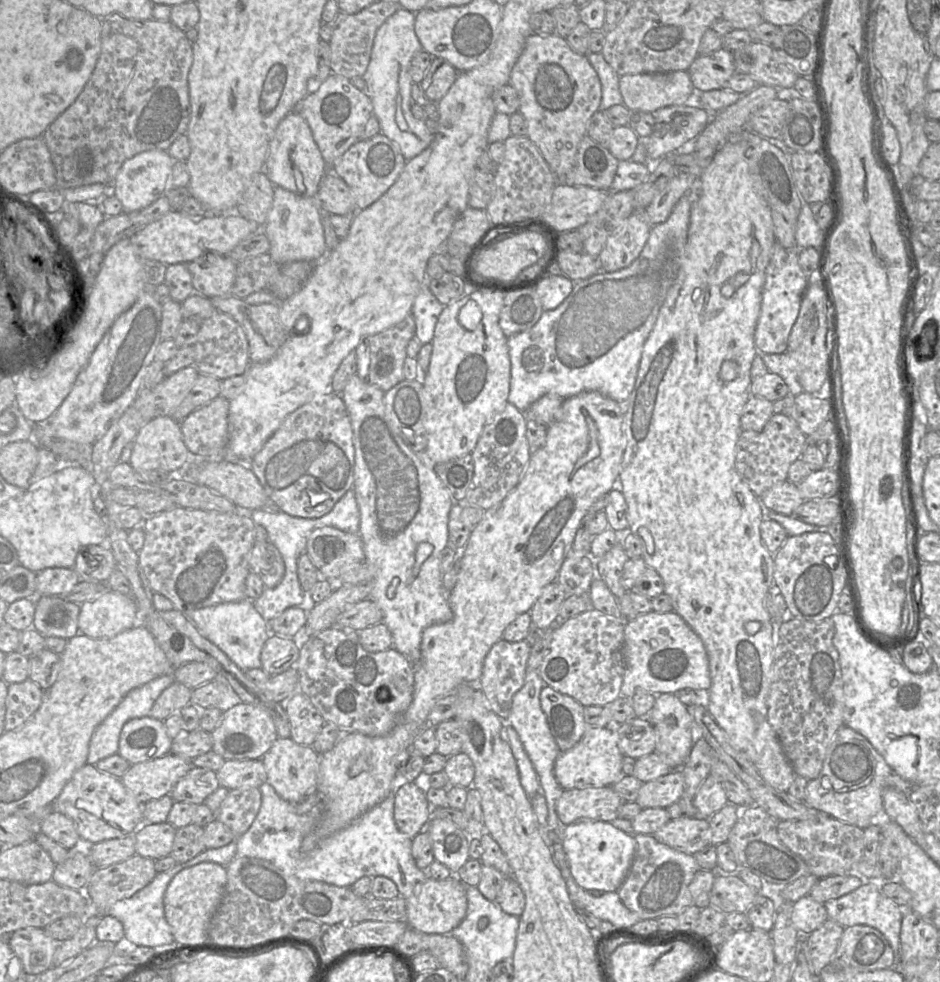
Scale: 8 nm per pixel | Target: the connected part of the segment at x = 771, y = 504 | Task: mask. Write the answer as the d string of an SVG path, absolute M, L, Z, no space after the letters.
M790 481L773 485L760 497L764 508L784 515L791 515L805 501L798 486Z

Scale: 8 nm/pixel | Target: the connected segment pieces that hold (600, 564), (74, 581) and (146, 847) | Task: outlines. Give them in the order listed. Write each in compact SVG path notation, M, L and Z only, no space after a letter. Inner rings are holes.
M618 542L597 562L598 573L609 590L621 599L626 590L621 584L624 564L629 557Z
M47 568L37 572L37 596L63 595L80 582L73 568Z
M168 822L140 825L133 834L136 854L153 860L168 856L172 851L176 830Z

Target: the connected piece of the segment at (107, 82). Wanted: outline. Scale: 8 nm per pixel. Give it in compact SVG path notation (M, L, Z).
M102 19L101 52L88 82L74 103L42 135L55 167L55 188L113 184L127 159L144 151L167 151L179 136L186 135L191 118L188 74L193 63L192 45L185 32L170 21Z

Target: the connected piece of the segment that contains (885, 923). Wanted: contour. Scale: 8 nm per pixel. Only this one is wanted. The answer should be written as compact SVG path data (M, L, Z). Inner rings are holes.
M864 881L860 887L852 892L836 899L830 899L823 904L826 908L828 919L836 921L844 928L855 925L866 925L881 932L895 952L897 965L900 929L905 908L898 906L882 894L881 882Z

